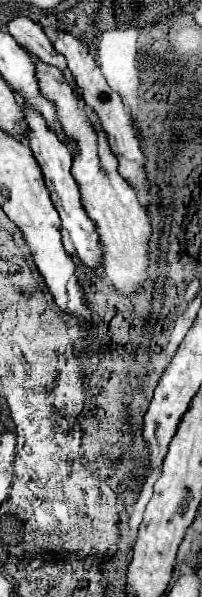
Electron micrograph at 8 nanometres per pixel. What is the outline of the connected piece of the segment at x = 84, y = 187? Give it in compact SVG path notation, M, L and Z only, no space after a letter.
M36 60L40 90L48 100L54 100L58 108L58 118L66 134L78 140L78 156L74 156L72 176L76 178L82 204L88 216L96 222L98 234L104 244L104 276L116 286L116 290L124 296L132 296L146 280L146 268L150 264L150 220L146 216L146 208L140 204L136 192L130 184L118 174L118 160L108 146L108 136L100 126L98 116L84 104L80 96L70 88L58 68L42 64Z

